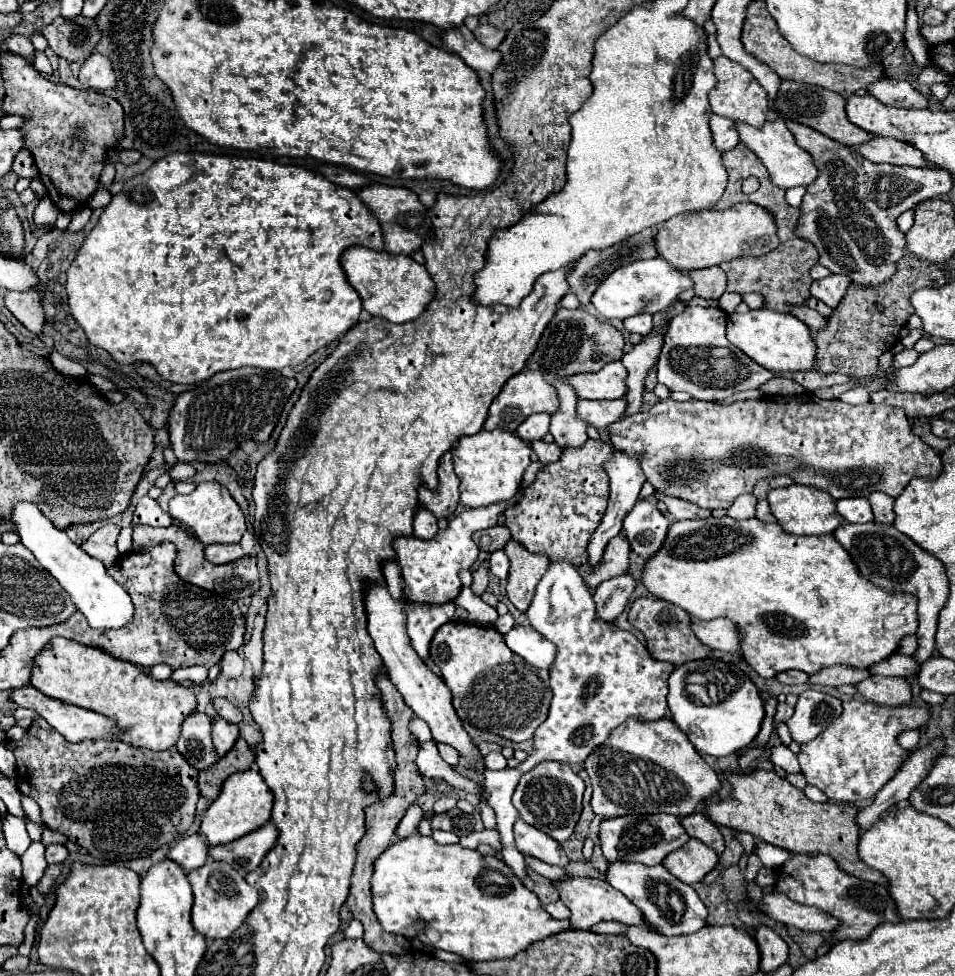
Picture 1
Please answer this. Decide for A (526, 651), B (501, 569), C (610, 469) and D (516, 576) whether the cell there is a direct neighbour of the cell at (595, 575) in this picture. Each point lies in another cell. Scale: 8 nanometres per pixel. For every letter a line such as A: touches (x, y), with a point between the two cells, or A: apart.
A: apart
B: apart
C: touches (604, 550)
D: apart

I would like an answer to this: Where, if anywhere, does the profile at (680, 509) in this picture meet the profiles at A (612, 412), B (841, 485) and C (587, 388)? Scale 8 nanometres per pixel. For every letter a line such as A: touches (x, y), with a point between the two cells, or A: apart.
A: apart
B: touches (684, 499)
C: apart

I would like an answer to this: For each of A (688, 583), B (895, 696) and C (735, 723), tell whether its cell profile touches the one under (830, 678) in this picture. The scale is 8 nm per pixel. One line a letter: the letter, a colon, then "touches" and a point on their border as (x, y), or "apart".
A: touches (840, 664)
B: touches (861, 679)
C: apart

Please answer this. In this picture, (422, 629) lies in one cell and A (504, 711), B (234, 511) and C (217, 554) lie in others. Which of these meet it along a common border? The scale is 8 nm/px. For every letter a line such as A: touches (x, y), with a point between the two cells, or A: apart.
A: touches (433, 635)
B: apart
C: apart

